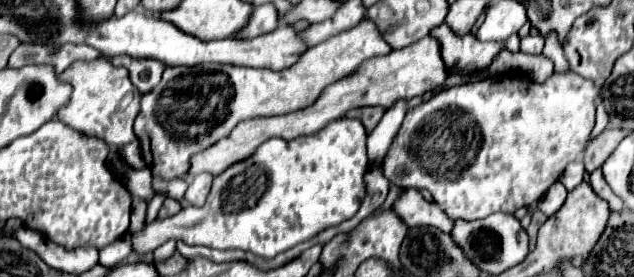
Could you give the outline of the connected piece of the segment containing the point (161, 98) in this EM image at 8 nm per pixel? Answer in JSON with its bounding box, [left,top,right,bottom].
[135,19,389,179]

